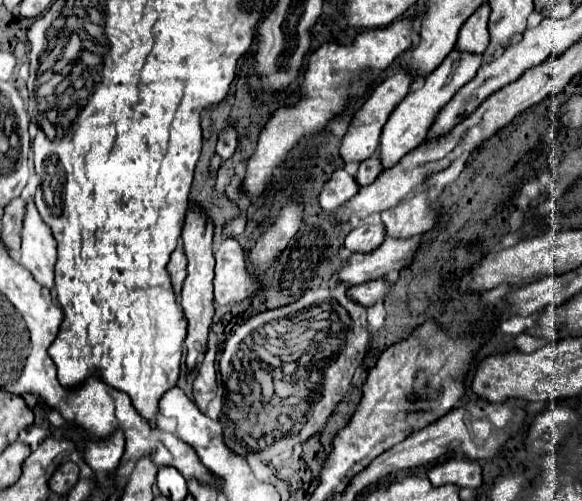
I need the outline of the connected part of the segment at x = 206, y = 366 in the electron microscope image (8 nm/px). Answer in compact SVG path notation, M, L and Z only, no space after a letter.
M210 335L207 343L207 351L201 365L199 365L199 373L193 381L193 397L195 397L195 403L201 411L207 409L207 403L215 397L217 393L217 385L215 385L215 379L217 379L216 371L216 358L218 354L217 350L218 341L215 335Z

